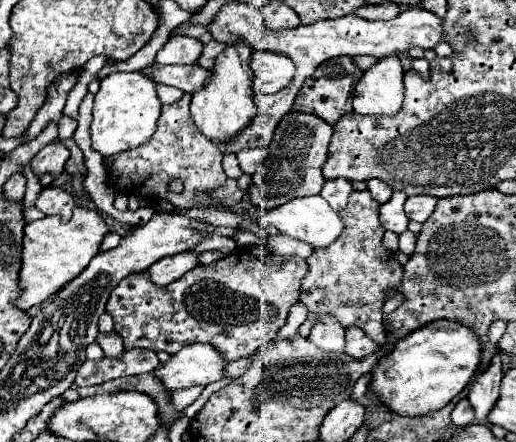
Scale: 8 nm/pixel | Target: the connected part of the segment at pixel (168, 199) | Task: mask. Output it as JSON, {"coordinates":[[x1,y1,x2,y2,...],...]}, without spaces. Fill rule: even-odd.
{"coordinates":[[185,94,179,102,163,106,163,114,159,118,157,132,151,136,151,140,145,146,127,150,119,156,105,158,109,184,121,194,137,196,141,200,147,200,151,206,171,204,175,210,189,210,189,208,207,208,205,204,195,202,195,196,199,192,207,194,217,188,221,188,227,180,221,160,223,152,217,144,209,142,199,128,193,124,189,114,189,102,191,94],[171,180,183,182,183,192,171,192,169,184]]}

